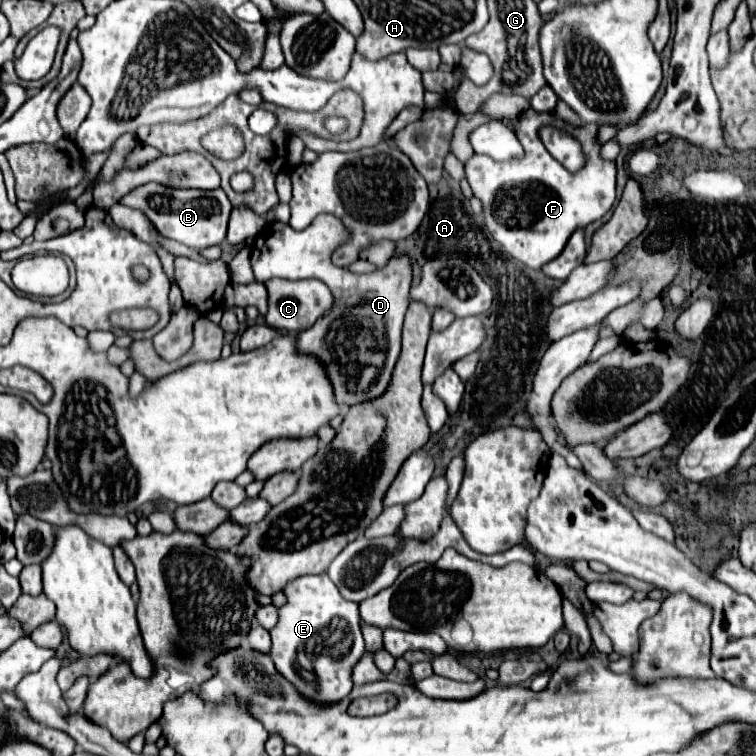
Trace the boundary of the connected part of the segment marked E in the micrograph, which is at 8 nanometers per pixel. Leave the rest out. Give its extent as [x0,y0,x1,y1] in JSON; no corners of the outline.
[270,573,364,703]

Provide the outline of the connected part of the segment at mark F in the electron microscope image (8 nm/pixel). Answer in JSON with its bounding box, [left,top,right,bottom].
[466,109,616,269]

